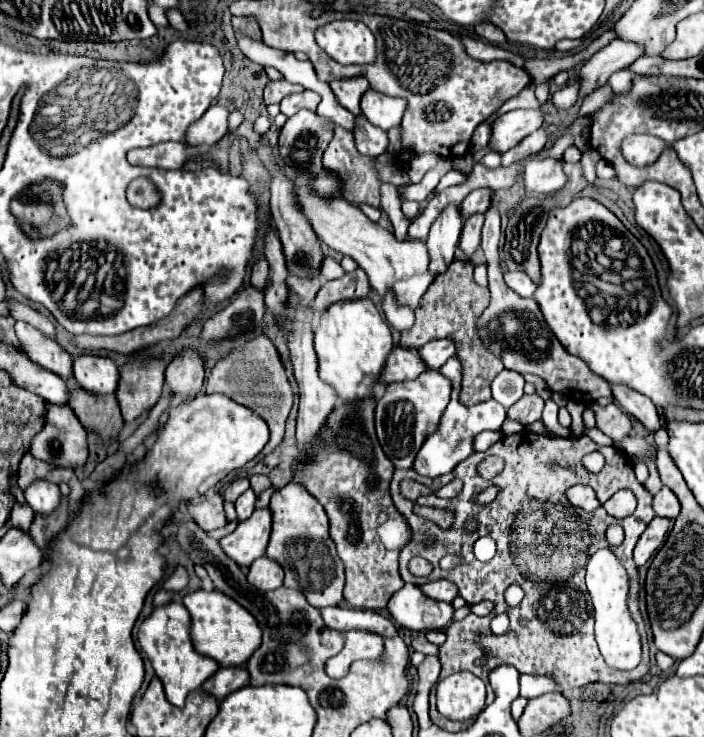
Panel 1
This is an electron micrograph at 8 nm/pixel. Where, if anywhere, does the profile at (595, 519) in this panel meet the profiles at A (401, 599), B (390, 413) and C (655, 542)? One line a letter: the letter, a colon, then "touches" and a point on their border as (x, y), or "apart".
A: touches (412, 583)
B: touches (404, 468)
C: touches (638, 540)

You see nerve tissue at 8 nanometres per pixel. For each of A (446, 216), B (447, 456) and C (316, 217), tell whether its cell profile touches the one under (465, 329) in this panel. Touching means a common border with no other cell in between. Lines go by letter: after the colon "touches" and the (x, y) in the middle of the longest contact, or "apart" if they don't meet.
A: touches (446, 270)
B: touches (460, 387)
C: touches (424, 292)

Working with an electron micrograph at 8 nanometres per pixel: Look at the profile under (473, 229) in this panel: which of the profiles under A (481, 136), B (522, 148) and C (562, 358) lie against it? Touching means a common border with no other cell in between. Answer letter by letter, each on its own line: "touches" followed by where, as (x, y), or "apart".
A: apart
B: apart
C: touches (482, 228)

